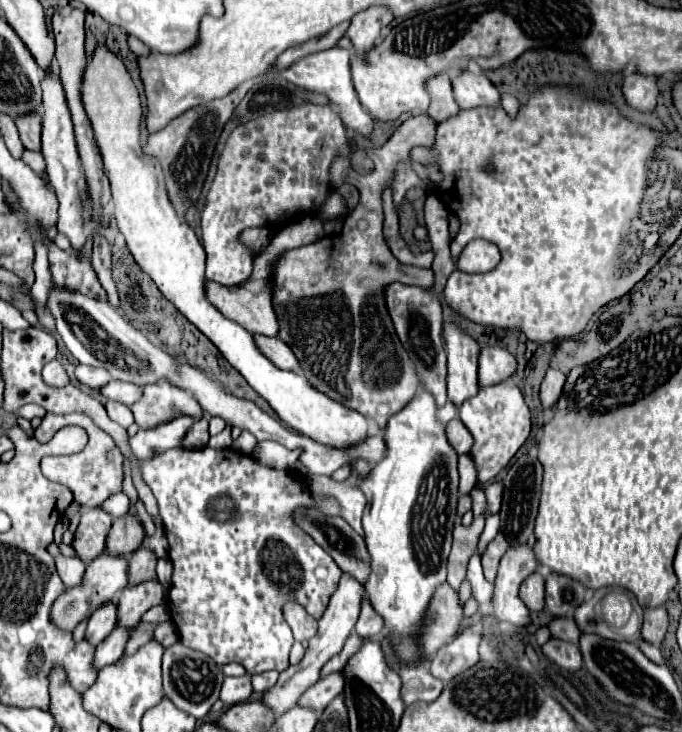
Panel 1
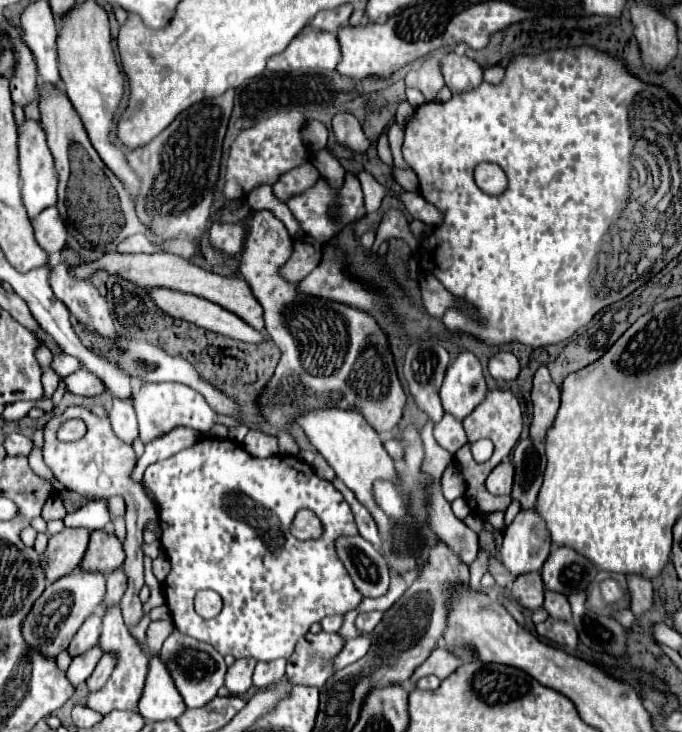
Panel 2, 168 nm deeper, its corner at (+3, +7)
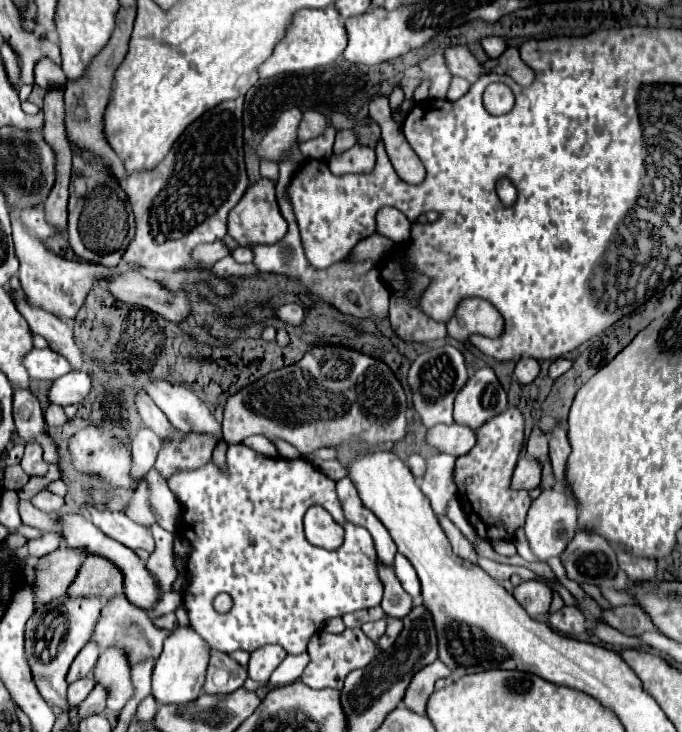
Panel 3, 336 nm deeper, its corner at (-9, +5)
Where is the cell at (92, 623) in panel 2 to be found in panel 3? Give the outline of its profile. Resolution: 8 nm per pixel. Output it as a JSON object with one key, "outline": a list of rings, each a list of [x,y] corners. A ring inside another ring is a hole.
{"outline":[[[88,642],[84,646],[84,650],[74,658],[74,662],[72,662],[70,670],[68,670],[68,684],[88,676],[94,670],[94,666],[96,666],[98,656],[100,656],[100,648],[94,642]]]}

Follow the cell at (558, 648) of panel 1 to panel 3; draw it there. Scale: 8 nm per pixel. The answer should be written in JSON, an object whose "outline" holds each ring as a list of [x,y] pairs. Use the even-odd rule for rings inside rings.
{"outline":[[[564,606],[562,610],[550,614],[548,624],[550,628],[572,638],[578,638],[582,632],[586,632],[586,618],[576,606]]]}

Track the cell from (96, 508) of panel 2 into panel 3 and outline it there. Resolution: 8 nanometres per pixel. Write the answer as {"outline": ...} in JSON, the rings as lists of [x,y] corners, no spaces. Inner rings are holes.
{"outline":[[[48,532],[36,540],[28,540],[26,546],[28,546],[28,556],[40,558],[40,556],[46,556],[48,552],[54,552],[60,546],[60,536],[56,532]]]}

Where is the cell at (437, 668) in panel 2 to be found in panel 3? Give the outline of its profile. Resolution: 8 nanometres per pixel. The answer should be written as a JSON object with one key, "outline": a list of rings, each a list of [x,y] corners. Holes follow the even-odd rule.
{"outline":[[[440,660],[424,666],[424,668],[420,670],[420,674],[414,674],[412,682],[408,684],[402,704],[404,704],[408,710],[424,716],[424,714],[426,714],[426,702],[428,702],[430,694],[434,692],[434,682],[436,682],[438,678],[446,678],[446,676],[450,676],[450,670],[448,670],[448,666],[444,666]]]}

